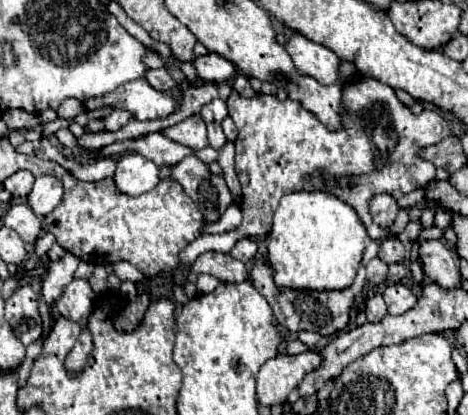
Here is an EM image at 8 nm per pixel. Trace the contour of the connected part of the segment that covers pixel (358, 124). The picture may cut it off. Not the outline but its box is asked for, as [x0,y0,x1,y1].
[178,77,452,265]

